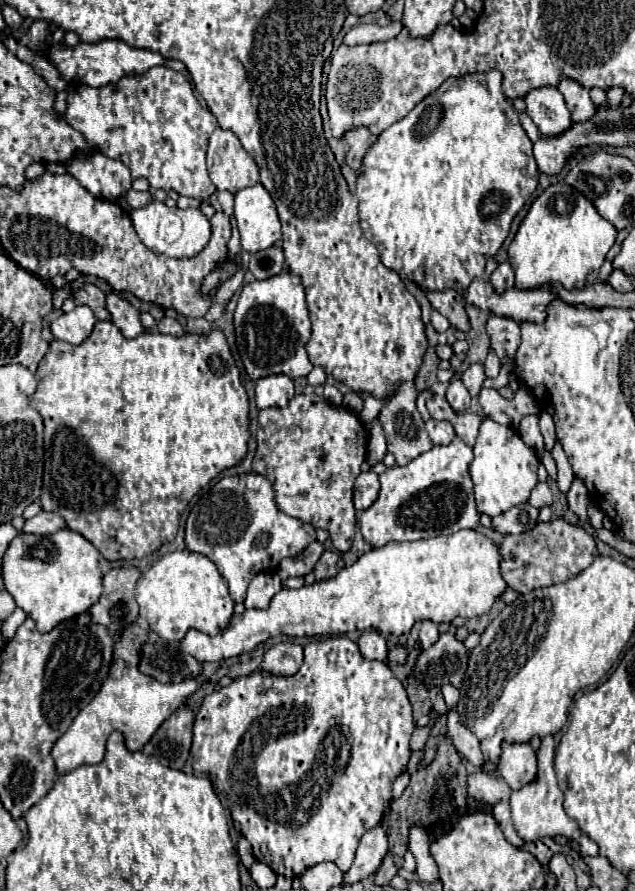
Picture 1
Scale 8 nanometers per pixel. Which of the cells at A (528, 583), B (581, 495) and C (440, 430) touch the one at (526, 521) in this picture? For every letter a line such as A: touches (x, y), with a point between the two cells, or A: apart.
A: touches (520, 532)
B: apart
C: apart

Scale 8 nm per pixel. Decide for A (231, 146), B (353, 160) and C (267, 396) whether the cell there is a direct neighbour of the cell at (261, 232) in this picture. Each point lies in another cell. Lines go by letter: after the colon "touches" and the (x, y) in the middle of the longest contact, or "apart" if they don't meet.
A: touches (246, 187)
B: apart
C: apart

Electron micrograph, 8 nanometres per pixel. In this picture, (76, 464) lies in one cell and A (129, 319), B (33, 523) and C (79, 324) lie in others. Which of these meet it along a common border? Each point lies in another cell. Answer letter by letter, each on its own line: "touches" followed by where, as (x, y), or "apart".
A: touches (122, 332)
B: touches (58, 515)
C: touches (79, 343)

